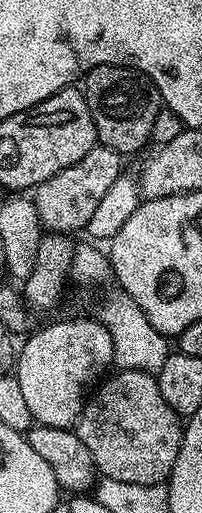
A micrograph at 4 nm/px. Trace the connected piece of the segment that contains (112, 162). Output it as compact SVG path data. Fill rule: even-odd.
M97 145L70 169L62 169L62 173L54 173L54 177L38 184L34 188L34 204L41 228L63 233L87 228L90 217L94 217L94 209L98 209L102 197L106 197L110 185L121 182L120 170L124 163L117 151Z

